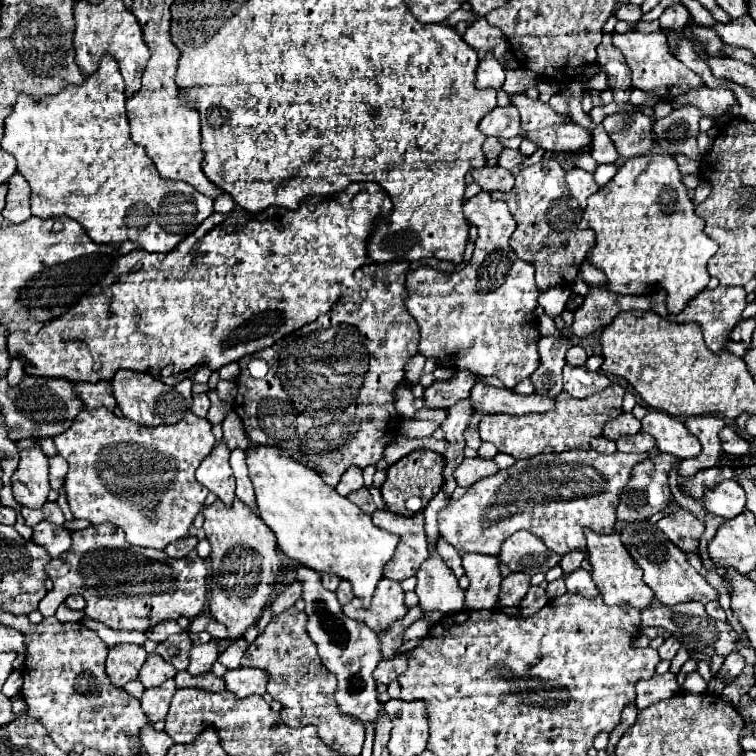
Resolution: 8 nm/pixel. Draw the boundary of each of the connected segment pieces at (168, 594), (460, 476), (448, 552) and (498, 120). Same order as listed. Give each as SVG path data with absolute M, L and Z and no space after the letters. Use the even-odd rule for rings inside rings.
M105 522L71 532L71 550L53 558L45 570L53 580L53 590L41 600L41 614L53 616L57 606L71 594L85 598L85 616L111 630L147 632L163 620L181 616L195 618L207 606L205 560L193 550L185 558L169 558L163 550L131 546L121 528Z
M463 458L463 462L455 468L455 480L461 488L473 486L479 478L495 474L499 468L493 460L483 460L483 458Z
M439 540L437 542L437 552L441 554L441 558L445 560L445 564L453 570L453 574L457 576L457 578L461 578L463 576L463 566L461 566L461 554L449 544L449 542L445 542L445 540Z
M503 106L503 108L493 108L481 122L479 122L479 130L485 136L495 136L495 138L513 138L517 134L521 134L519 128L519 116L517 116L517 108L515 106Z

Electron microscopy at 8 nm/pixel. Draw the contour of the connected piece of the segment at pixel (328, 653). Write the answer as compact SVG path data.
M297 564L297 580L303 582L303 600L305 600L305 612L309 616L307 632L317 644L319 656L327 670L331 670L337 676L337 694L335 700L339 704L339 710L343 714L355 716L357 720L373 722L379 714L379 700L377 700L377 684L373 680L373 670L377 668L381 660L381 648L379 638L373 630L365 626L365 622L357 622L347 618L341 612L341 604L335 596L335 592L325 590L321 584L321 574L317 574L311 568L305 568Z

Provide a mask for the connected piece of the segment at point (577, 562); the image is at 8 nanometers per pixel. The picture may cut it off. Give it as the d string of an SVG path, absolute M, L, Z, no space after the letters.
M575 550L565 554L560 562L560 566L565 575L581 568L581 563L587 558L584 551Z

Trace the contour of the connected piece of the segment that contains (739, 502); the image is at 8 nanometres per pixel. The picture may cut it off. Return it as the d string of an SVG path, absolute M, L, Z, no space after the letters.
M723 480L715 490L705 492L703 502L711 514L733 518L745 510L745 490L737 480Z

